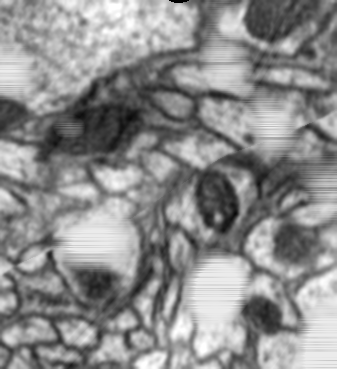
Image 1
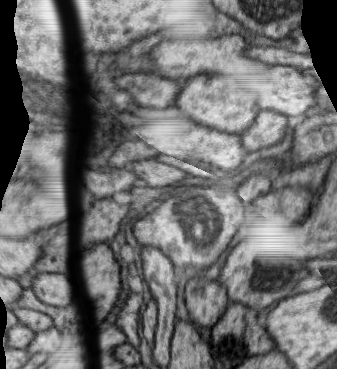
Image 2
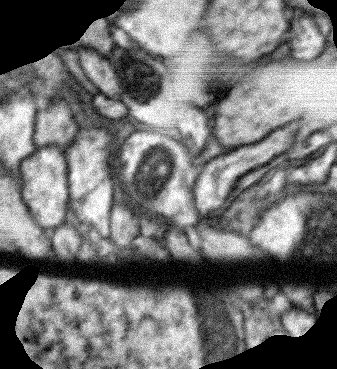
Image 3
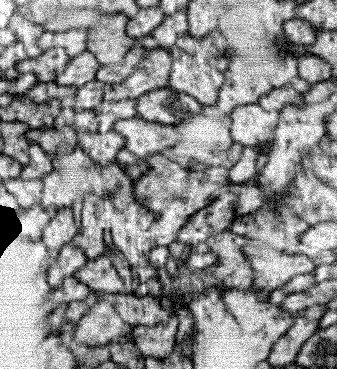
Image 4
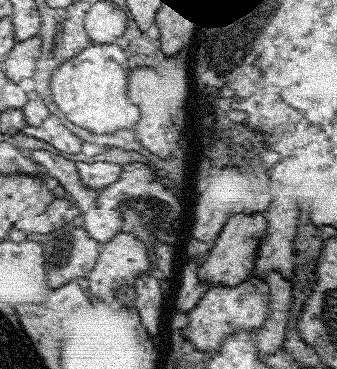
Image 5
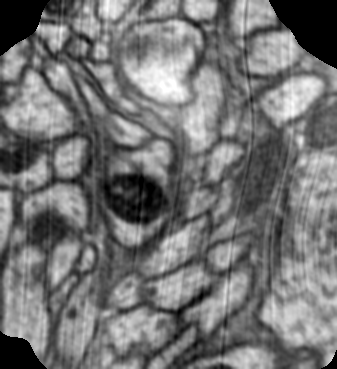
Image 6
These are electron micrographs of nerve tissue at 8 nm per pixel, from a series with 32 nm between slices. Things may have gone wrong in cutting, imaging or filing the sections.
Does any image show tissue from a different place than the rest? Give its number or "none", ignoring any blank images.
4

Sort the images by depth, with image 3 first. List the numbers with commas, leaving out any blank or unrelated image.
3, 2, 1, 6, 5

